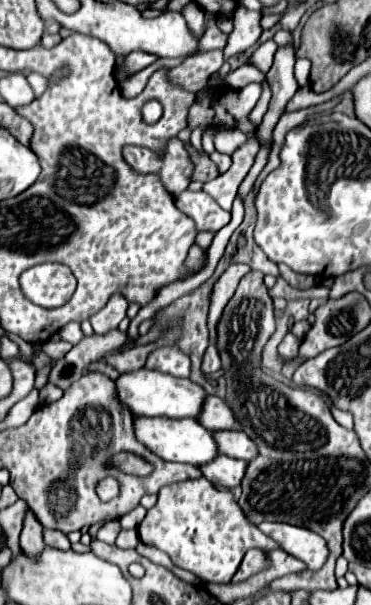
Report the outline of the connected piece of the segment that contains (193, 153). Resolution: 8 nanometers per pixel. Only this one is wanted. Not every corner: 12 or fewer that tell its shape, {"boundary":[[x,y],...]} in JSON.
{"boundary":[[185,144],[193,162],[191,180],[207,182],[219,176],[217,164],[203,152]]}

